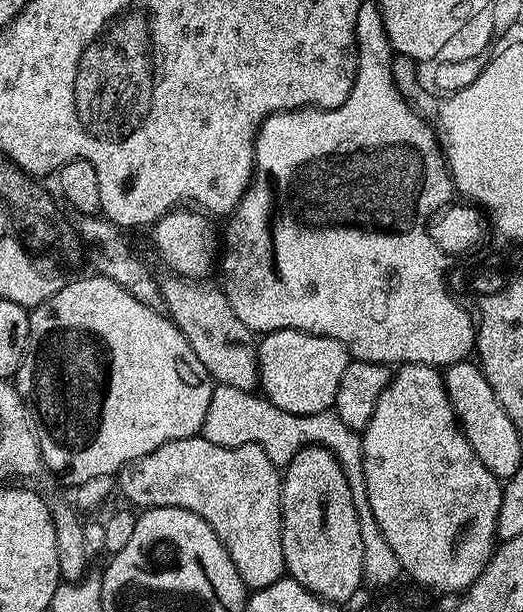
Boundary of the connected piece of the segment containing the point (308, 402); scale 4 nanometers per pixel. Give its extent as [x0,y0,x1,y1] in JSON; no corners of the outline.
[257,328,349,416]

